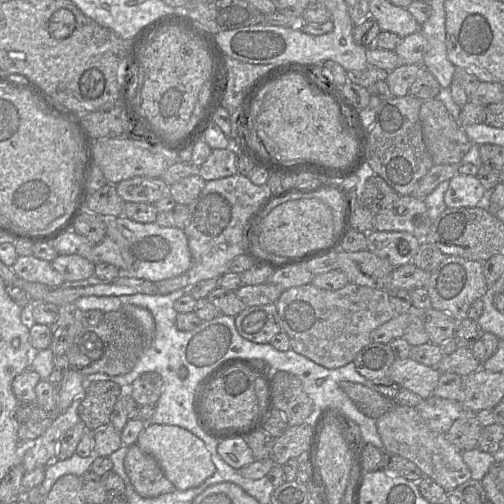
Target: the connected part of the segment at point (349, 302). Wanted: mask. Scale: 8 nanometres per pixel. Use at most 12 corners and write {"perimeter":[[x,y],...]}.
{"perimeter":[[291,287],[275,305],[291,349],[352,362],[396,315],[388,290]]}

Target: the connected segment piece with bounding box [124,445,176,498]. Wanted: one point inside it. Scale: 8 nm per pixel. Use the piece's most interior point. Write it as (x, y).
(148, 479)

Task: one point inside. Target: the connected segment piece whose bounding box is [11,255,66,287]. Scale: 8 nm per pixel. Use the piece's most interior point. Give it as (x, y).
(29, 268)

